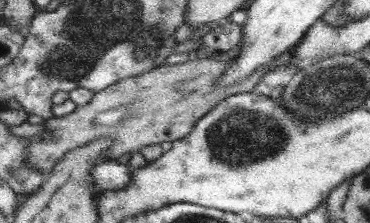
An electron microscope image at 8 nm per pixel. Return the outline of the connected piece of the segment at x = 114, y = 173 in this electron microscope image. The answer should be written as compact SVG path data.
M114 160L94 165L92 178L98 191L112 191L128 188L130 180L134 180L134 174L128 164L122 165Z

